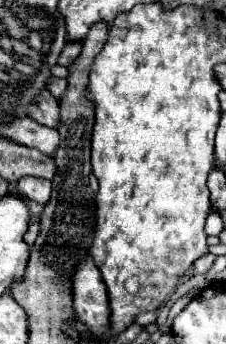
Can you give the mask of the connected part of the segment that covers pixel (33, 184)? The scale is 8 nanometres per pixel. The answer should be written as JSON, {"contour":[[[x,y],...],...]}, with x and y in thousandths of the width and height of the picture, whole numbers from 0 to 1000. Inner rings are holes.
{"contour":[[[115,515],[80,526],[80,567],[97,567],[124,584],[159,584],[204,596],[221,578],[221,555],[230,555],[230,532],[212,520],[177,520],[177,515]]]}

